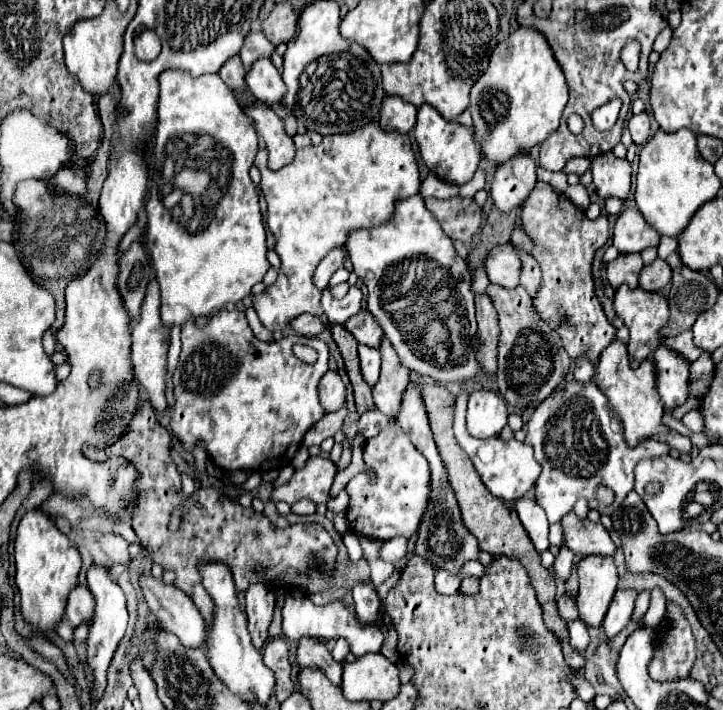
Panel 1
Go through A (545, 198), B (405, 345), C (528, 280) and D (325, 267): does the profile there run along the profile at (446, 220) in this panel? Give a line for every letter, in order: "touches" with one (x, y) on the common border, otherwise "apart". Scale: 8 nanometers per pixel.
A: apart
B: touches (438, 221)
C: apart
D: apart

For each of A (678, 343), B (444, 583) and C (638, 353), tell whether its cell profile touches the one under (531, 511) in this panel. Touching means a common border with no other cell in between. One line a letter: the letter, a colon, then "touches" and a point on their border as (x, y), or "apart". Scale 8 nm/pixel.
A: apart
B: apart
C: apart

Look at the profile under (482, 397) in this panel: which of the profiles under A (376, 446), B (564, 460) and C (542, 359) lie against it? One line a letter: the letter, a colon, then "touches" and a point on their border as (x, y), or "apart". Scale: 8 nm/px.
A: apart
B: apart
C: touches (504, 399)

